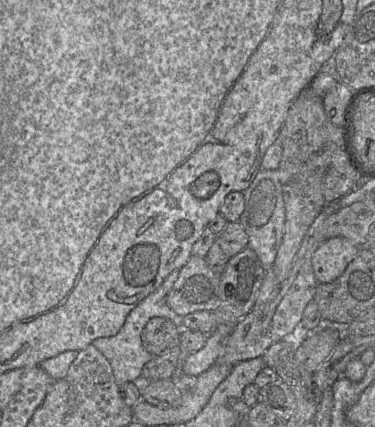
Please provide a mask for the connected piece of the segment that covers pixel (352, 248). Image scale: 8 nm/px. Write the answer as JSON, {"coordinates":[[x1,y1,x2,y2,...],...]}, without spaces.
{"coordinates":[[344,237,327,239,312,256,312,267,318,283,330,283,337,279,355,258,359,246]]}

